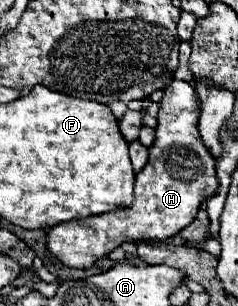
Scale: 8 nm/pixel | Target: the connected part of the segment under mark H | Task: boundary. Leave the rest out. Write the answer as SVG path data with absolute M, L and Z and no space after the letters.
M172 81L164 97L160 101L160 111L158 111L158 125L156 125L156 139L152 147L148 149L150 157L146 167L136 175L136 185L134 185L134 203L126 209L102 213L102 215L92 215L86 219L72 219L66 223L58 223L52 229L48 229L48 249L66 265L74 269L88 269L94 261L100 257L106 257L112 249L122 245L124 241L164 241L180 233L186 225L190 225L198 213L198 205L206 203L212 195L218 193L218 177L216 177L216 167L214 167L214 157L210 157L210 151L202 145L202 139L198 137L198 95L196 91L186 83L186 81Z

